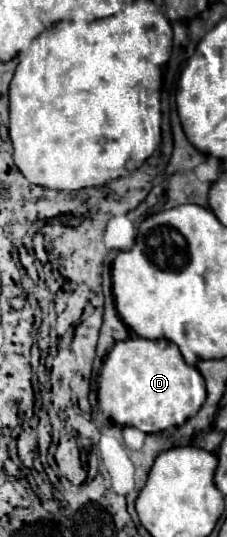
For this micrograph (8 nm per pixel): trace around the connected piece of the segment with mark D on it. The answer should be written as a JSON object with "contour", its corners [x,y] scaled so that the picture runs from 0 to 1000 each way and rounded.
{"contour":[[[581,626],[476,655],[432,704],[441,767],[529,790],[678,808],[749,793],[793,793],[846,778],[907,745],[890,696],[819,678],[784,644],[749,633],[661,633]]]}

